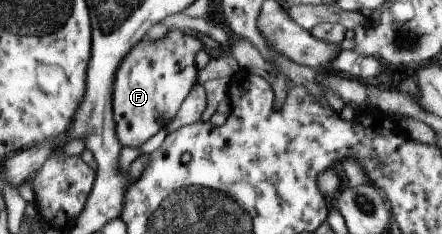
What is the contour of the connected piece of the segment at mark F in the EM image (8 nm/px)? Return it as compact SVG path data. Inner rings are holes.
M172 29L158 40L140 40L132 50L124 56L116 70L114 88L112 88L112 112L115 122L116 136L122 147L139 147L154 134L166 128L168 118L176 116L181 104L186 100L192 87L197 83L199 69L194 63L196 54L207 49L205 39L194 30Z

